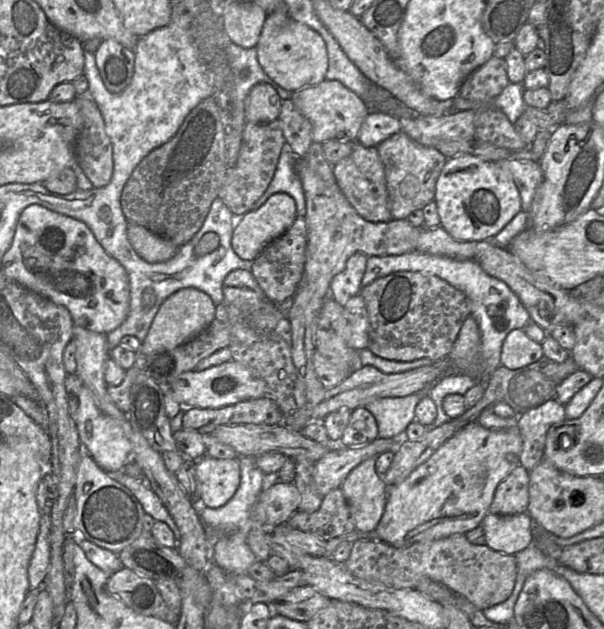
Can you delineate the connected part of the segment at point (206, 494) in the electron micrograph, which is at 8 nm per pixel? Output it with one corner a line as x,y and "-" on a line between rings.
203,456
196,462
199,501
202,506
216,509
224,506
240,484
240,466
235,459

